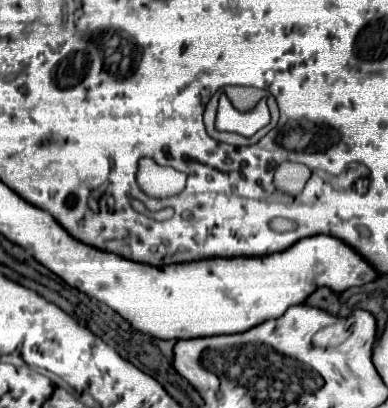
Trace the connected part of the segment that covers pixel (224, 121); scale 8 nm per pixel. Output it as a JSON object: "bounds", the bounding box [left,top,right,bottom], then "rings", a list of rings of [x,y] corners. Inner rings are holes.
{"bounds":[216,96,270,136],"rings":[[[224,96],[220,102],[220,110],[216,116],[216,128],[226,132],[236,132],[244,136],[252,136],[256,130],[264,128],[270,122],[270,114],[266,102],[260,102],[252,112],[238,112]]]}

